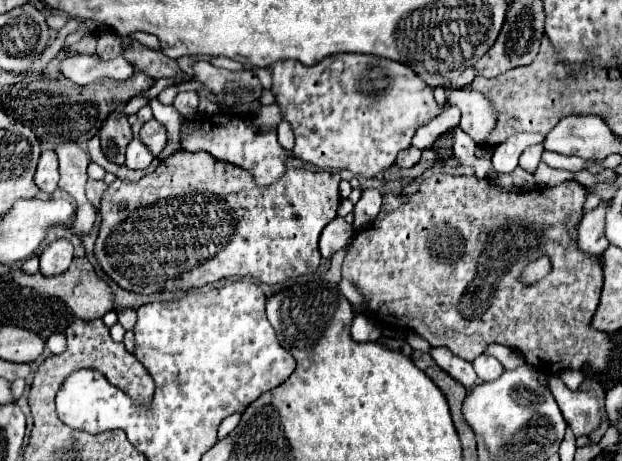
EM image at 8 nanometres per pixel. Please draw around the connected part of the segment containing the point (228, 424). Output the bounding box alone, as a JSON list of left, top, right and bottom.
[218,413,241,440]

